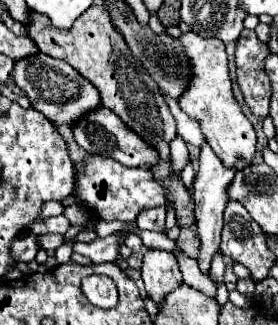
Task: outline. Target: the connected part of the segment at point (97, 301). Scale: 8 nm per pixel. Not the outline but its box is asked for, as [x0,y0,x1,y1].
[82,275,118,309]

